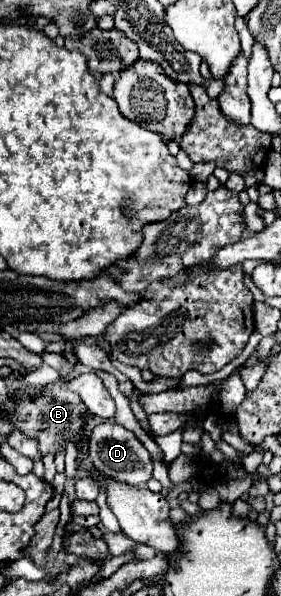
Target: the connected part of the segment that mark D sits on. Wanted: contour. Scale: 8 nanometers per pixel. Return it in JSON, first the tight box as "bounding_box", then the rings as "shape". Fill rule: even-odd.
{"bounding_box":[89,421,153,487],"shape":[[[115,421],[99,423],[93,429],[93,433],[89,437],[89,457],[91,457],[91,463],[93,463],[93,467],[97,471],[101,471],[103,475],[107,475],[107,477],[111,477],[115,481],[133,485],[133,487],[145,485],[153,475],[153,461],[151,461],[149,451],[135,437],[135,433],[131,433],[129,429],[121,427]]]}

